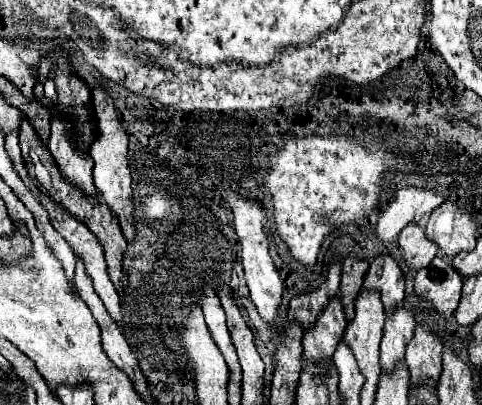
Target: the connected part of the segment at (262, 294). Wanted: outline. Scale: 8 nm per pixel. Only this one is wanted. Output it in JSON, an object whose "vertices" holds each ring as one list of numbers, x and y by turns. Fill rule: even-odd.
{"vertices":[[223,192,223,198,233,208,233,214,235,214,235,230,237,230,237,236,239,236,239,242,241,242,241,248,243,248,241,258,243,258,245,280,247,280,247,286,249,286,249,292,251,292,251,300,257,306,257,312,261,314,261,318,267,324,273,326,277,312,279,312,279,304,281,304,283,282,281,282,277,268,275,268,275,264,269,256,269,242,267,242,267,236,265,236,263,224,261,224,261,220,263,220,261,208,259,208,259,204,245,200,245,198,237,196,235,192]]}

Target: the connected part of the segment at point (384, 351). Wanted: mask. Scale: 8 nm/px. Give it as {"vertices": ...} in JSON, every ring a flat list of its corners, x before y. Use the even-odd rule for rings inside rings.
{"vertices":[[403,306,395,308,395,312,385,318,381,340,381,366,387,368,387,372,391,372,395,364,401,364,405,360,405,348,413,338,413,330,415,318]]}

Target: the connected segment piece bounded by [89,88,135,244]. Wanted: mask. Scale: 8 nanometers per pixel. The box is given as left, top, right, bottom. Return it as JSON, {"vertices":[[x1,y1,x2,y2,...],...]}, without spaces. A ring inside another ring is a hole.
{"vertices":[[91,88,91,96,93,96,93,108,95,108,95,116,97,116,97,140,93,142,89,156,95,162,93,168,93,180,95,180,95,188,101,194,101,200,107,202,107,206,111,208,111,212,117,216,121,232,125,236,125,240,131,244,135,240,135,218,133,218,133,188,131,188,131,172,129,172,129,156,127,156,127,134,115,114,113,108,113,100,111,96,107,96,105,90,101,88]]}

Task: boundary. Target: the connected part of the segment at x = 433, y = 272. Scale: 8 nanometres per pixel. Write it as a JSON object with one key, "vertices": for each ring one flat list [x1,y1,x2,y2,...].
{"vertices":[[433,258,431,264,415,274,415,294,429,300,435,310,449,320,461,298,463,276,445,258]]}

